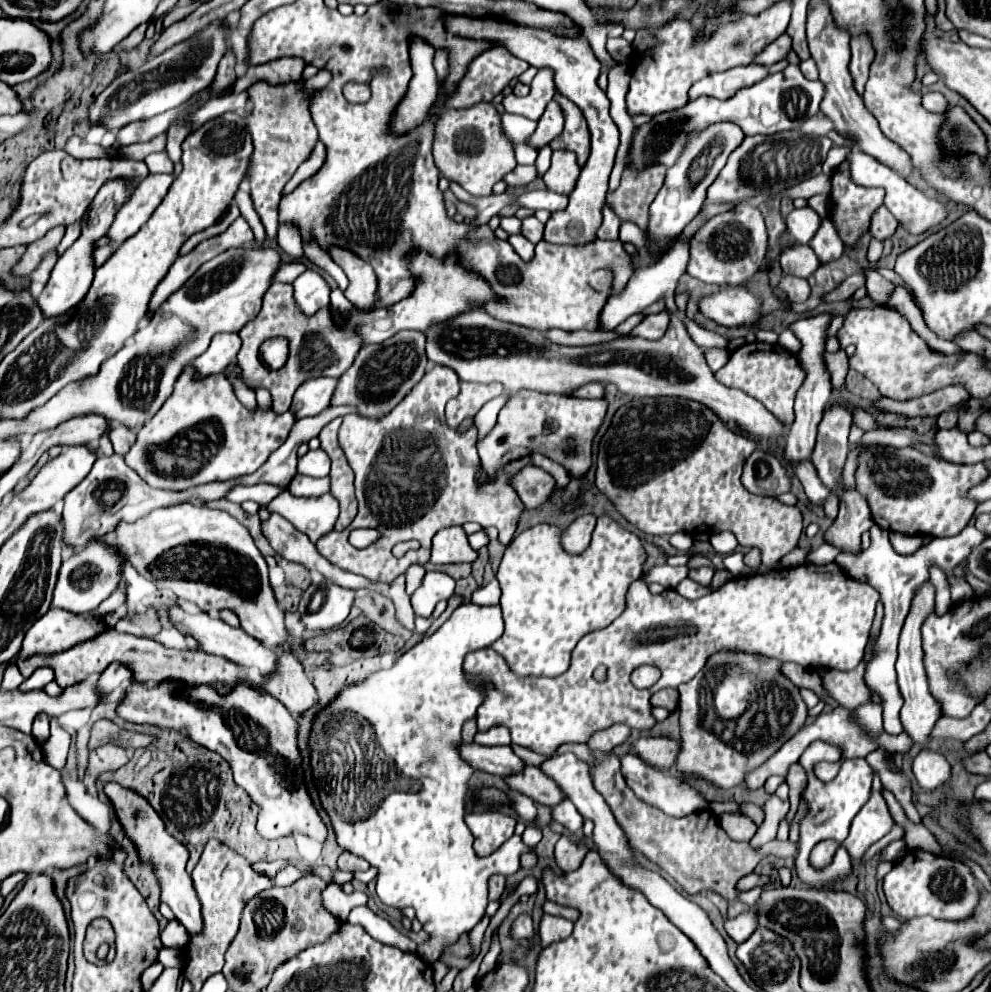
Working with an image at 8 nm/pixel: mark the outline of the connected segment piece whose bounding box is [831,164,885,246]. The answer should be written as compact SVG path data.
M841 164L831 176L831 220L847 246L867 232L869 218L883 204L883 190L863 188L851 182L849 166Z

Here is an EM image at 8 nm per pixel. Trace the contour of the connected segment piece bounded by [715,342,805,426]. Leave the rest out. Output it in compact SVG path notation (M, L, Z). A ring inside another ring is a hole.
M751 342L737 348L729 362L715 372L715 378L729 388L745 390L749 396L765 404L767 410L771 410L785 426L793 424L793 402L797 396L797 390L803 386L803 366L797 360L795 354L787 352L779 344L765 344L765 342Z

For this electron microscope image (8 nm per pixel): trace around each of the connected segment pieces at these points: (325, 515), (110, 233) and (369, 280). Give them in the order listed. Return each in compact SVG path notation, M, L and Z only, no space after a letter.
M285 490L267 506L271 512L279 512L287 518L299 532L307 534L311 542L317 542L323 534L331 532L339 516L339 504L329 494L319 498L295 498L289 490Z
M149 174L147 180L139 184L135 196L131 196L131 200L127 200L117 210L113 224L105 234L115 248L121 246L127 238L131 238L149 220L153 210L165 198L171 182L173 174Z
M331 248L331 258L343 268L343 272L349 278L349 288L345 290L347 300L351 300L357 308L371 310L379 296L377 296L377 276L365 260L355 256L353 252L341 250L341 248Z

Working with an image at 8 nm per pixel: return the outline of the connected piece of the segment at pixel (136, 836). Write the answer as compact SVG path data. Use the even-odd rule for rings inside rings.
M107 782L105 784L105 794L109 796L113 808L115 808L115 814L117 814L117 820L121 822L123 826L123 832L127 834L127 838L135 844L137 852L139 852L139 860L143 864L151 864L151 870L159 882L159 888L161 888L161 900L173 910L175 918L191 932L199 932L201 926L203 926L203 920L201 920L201 904L197 900L197 894L193 890L193 882L191 882L191 876L185 872L185 864L189 860L189 850L179 844L179 840L173 840L171 834L167 832L165 824L153 824L153 808L149 804L147 798L139 796L135 790L131 788L125 788L117 782Z

